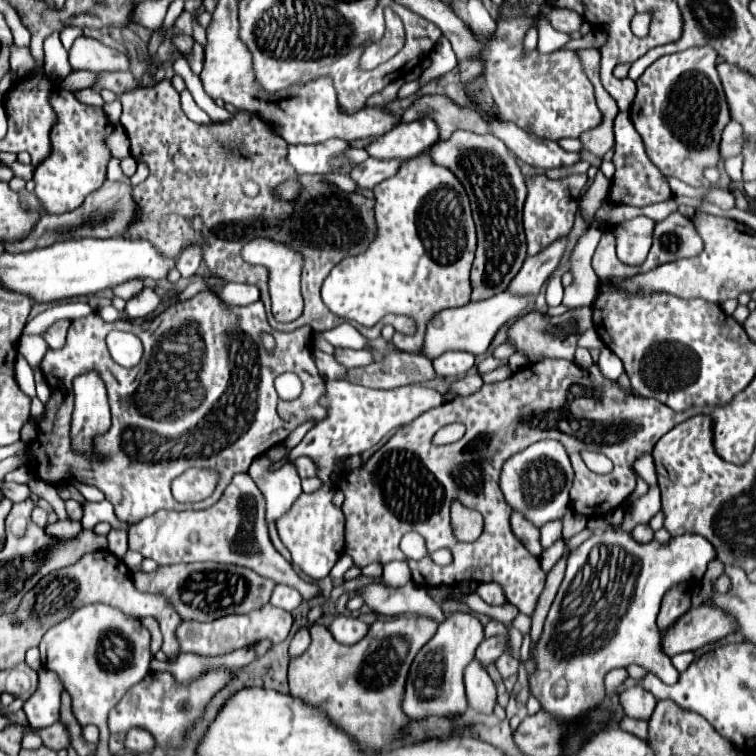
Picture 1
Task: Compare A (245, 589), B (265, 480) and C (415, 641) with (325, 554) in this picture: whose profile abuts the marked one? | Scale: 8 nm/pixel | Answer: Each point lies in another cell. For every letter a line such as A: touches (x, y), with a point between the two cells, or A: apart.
A: apart
B: touches (290, 506)
C: apart

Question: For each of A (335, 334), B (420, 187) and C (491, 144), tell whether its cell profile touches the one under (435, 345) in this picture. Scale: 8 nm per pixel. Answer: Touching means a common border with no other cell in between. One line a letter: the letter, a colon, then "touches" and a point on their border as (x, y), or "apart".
A: apart
B: touches (434, 315)
C: touches (489, 296)

